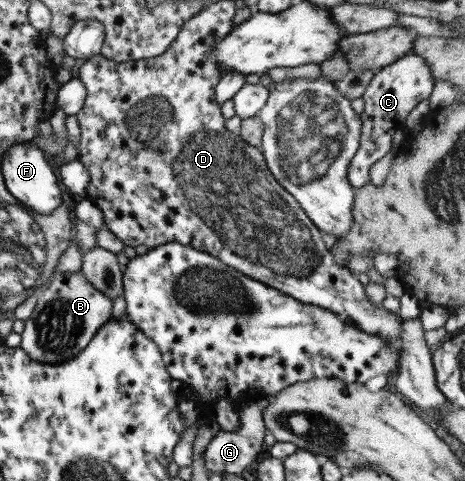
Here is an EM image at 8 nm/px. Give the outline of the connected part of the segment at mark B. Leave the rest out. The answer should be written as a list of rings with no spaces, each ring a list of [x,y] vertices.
[[[81,271],[54,273],[48,286],[38,296],[36,306],[29,319],[25,321],[25,329],[21,333],[19,346],[32,360],[38,362],[58,364],[72,360],[86,348],[96,331],[111,318],[112,311],[113,300],[94,287]]]

